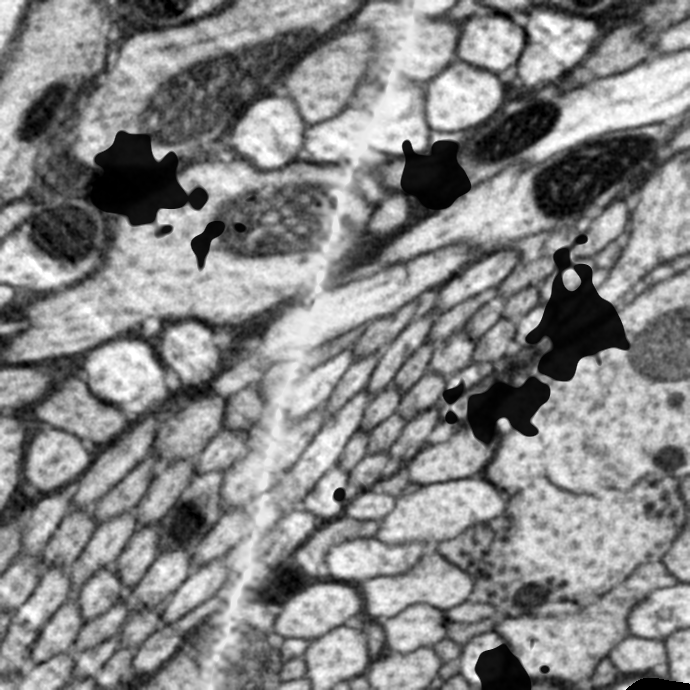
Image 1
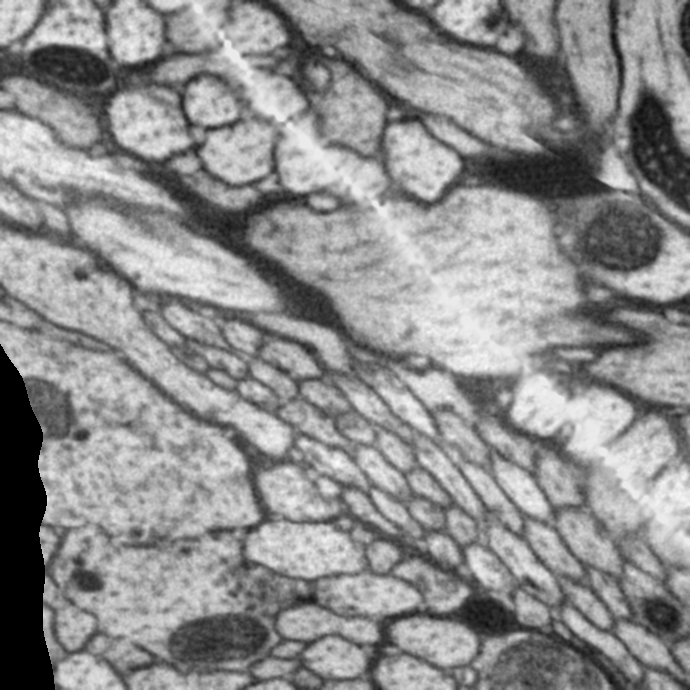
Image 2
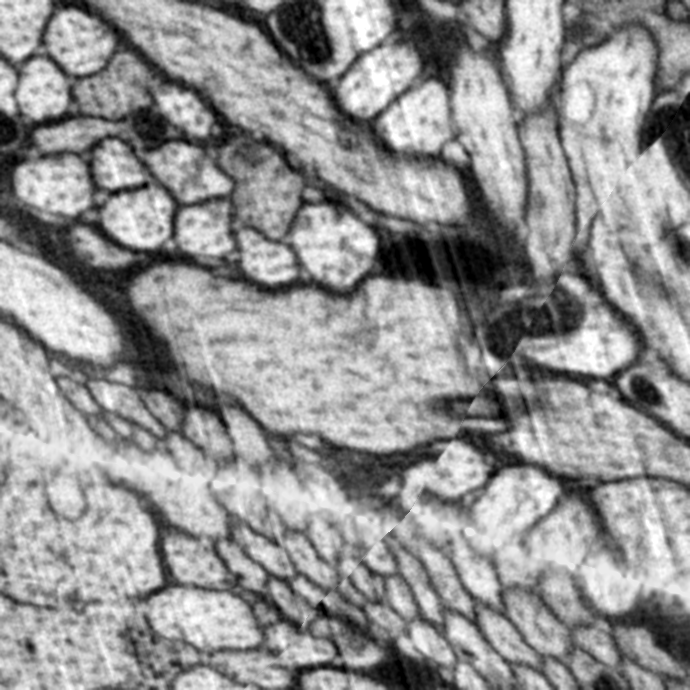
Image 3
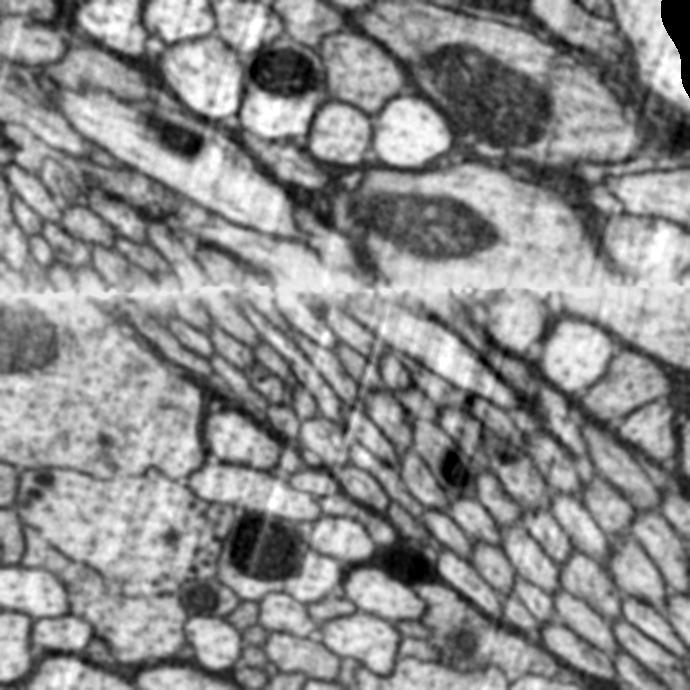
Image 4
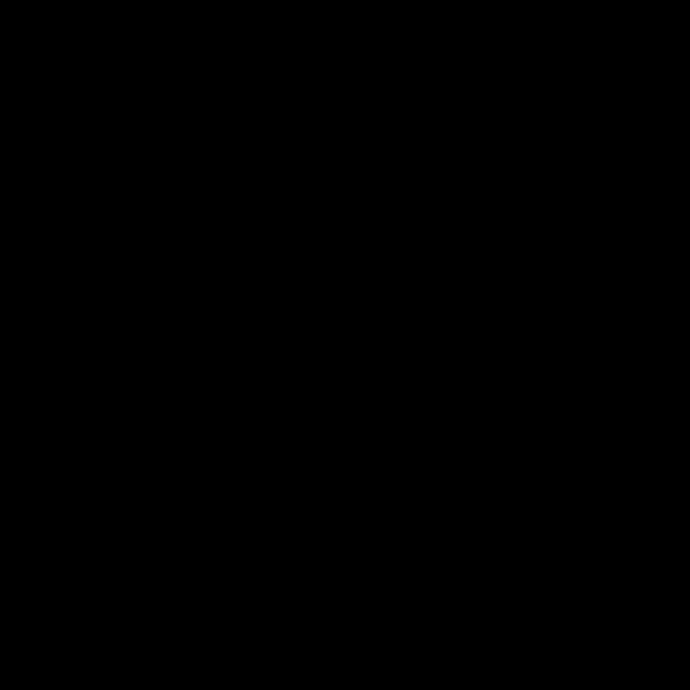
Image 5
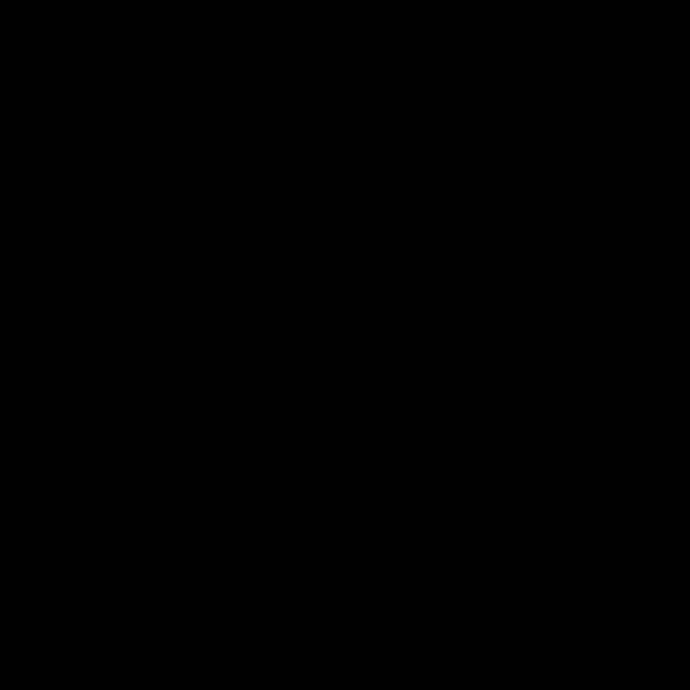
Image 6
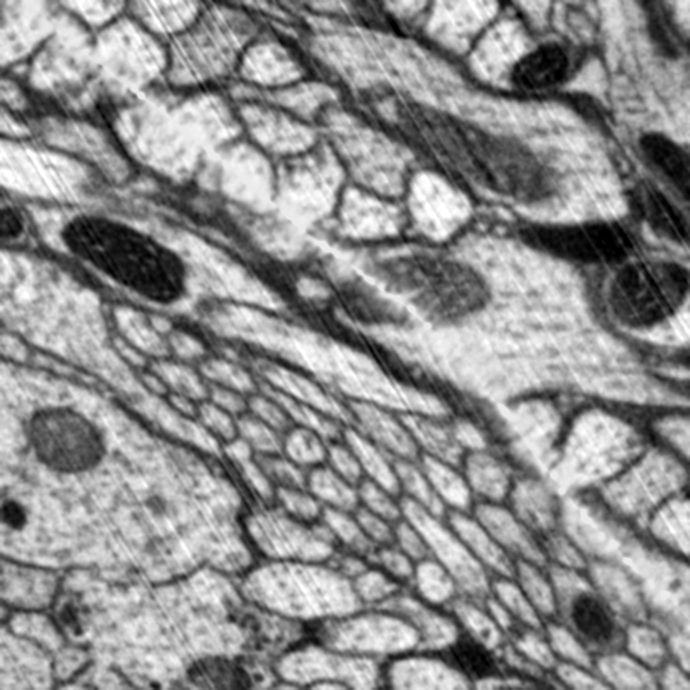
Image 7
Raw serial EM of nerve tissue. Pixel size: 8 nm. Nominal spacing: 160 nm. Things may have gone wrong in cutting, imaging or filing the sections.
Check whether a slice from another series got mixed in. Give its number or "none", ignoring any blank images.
none

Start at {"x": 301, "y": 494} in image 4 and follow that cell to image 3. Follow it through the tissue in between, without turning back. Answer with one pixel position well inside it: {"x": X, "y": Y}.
{"x": 211, "y": 621}

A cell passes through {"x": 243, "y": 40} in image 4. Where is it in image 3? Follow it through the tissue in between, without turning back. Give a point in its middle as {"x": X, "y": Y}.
{"x": 191, "y": 178}

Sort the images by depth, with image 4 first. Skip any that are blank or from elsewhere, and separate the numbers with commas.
4, 1, 7, 2, 3

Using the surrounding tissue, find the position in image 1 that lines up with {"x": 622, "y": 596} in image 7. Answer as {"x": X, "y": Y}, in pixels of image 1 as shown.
{"x": 140, "y": 526}

